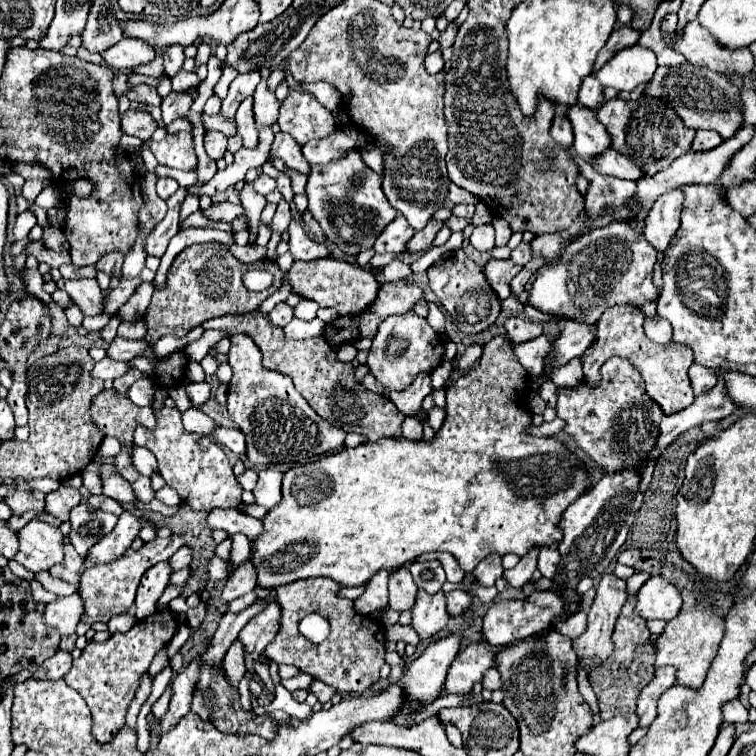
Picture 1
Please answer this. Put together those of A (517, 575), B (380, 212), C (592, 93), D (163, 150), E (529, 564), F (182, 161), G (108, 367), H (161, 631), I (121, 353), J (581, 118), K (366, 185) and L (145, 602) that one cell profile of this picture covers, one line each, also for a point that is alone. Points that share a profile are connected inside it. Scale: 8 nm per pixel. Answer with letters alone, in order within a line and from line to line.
A E
B K
C
D F
G
H
I
J
L

